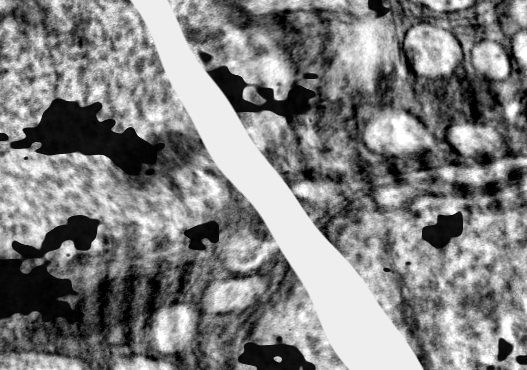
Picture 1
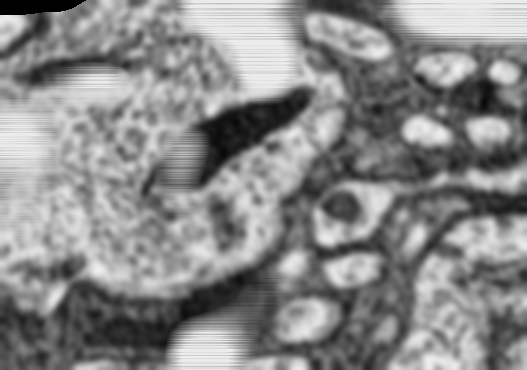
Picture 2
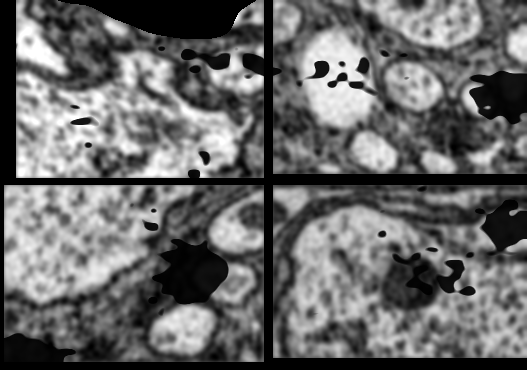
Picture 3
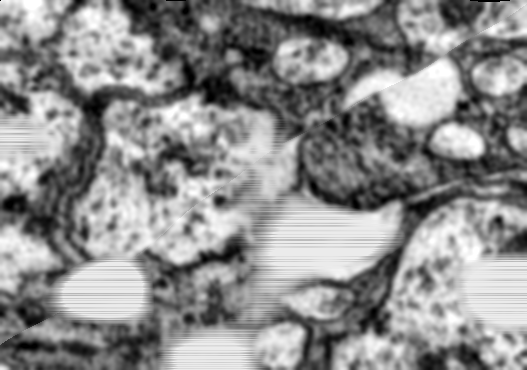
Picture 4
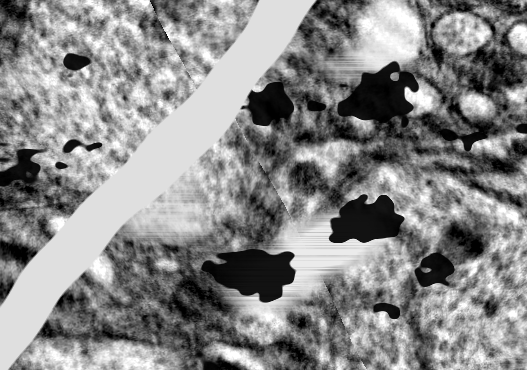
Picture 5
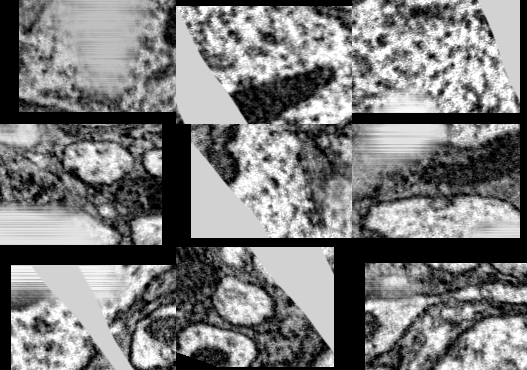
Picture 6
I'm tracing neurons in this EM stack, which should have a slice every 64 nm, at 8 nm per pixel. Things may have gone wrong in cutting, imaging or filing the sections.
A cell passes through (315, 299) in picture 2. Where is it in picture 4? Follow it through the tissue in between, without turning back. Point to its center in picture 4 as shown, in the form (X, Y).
(281, 346)

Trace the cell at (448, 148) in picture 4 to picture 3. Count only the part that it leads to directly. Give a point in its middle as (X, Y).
(370, 151)

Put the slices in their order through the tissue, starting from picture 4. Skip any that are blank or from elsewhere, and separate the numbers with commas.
4, 3, 5, 1, 6, 2

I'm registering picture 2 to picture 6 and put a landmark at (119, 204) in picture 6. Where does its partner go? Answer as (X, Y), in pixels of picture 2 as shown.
(453, 104)

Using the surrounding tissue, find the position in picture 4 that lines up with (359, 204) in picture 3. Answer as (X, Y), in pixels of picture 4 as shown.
(457, 200)

